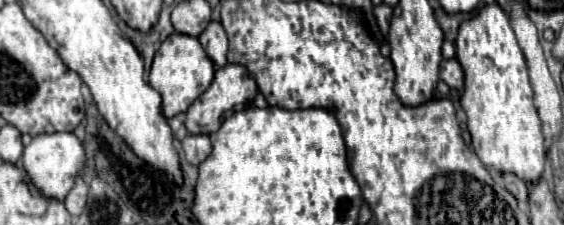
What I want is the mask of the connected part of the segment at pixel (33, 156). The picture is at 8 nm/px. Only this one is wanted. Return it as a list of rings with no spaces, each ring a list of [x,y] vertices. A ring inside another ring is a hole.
[[[55,132],[55,134],[39,134],[31,140],[31,144],[25,148],[21,158],[23,168],[27,170],[27,176],[47,198],[59,198],[65,200],[69,190],[75,184],[77,174],[85,166],[85,150],[81,140],[73,132]]]

